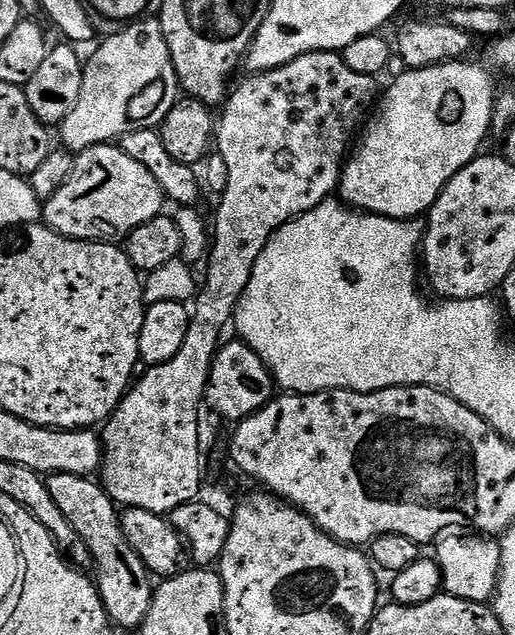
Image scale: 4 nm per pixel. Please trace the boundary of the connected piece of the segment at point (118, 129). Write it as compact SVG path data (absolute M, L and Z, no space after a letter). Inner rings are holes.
M150 17L123 25L126 26L123 30L102 43L99 41L93 47L94 55L85 59L80 100L76 100L76 108L68 112L60 127L61 145L65 149L81 152L93 146L117 143L128 132L155 129L178 101L178 73L164 40L162 23L157 17Z

